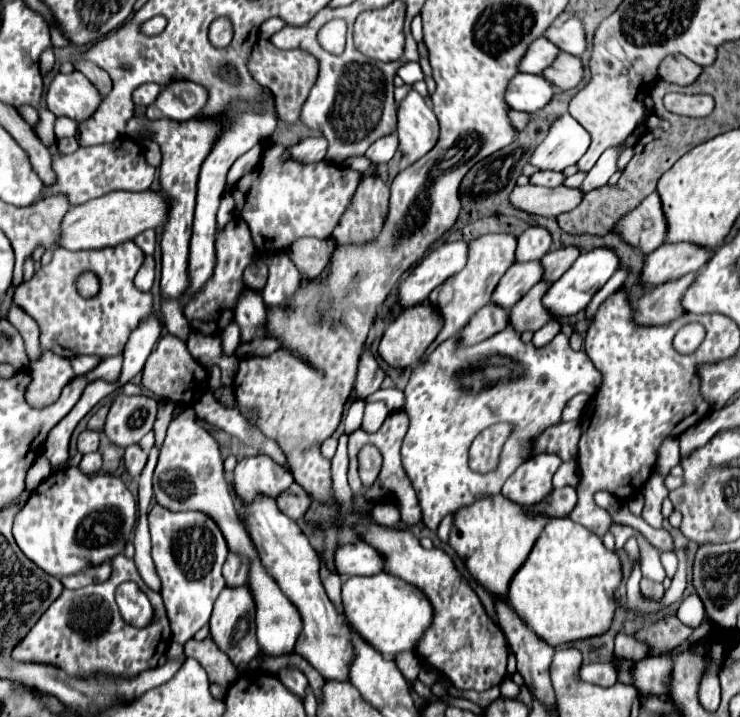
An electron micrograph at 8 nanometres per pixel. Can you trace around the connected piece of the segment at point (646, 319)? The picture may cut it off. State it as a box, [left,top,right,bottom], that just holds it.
[634,273,696,327]

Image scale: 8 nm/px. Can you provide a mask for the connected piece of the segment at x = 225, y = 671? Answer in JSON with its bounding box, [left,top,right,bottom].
[184,637,236,687]

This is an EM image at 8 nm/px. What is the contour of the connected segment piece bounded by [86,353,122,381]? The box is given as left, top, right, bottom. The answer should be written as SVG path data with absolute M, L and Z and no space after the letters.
M122 353L120 355L114 355L114 357L102 359L100 365L94 371L90 371L86 377L88 377L88 381L94 381L96 377L104 377L106 381L108 379L114 381L120 375L120 367L122 367Z

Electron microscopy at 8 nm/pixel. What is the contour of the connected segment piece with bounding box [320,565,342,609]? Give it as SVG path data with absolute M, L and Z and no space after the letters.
M322 565L320 577L322 577L322 585L324 585L328 597L330 597L332 603L340 609L340 607L342 607L342 601L340 601L340 585L342 585L342 579L340 579L340 575L328 571L328 569Z

